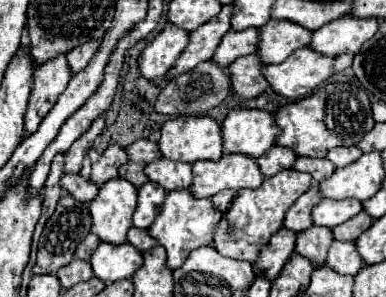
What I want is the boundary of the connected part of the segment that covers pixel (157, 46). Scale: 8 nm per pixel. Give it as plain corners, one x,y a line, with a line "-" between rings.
168,23
142,51
142,61
138,61
140,73
148,79
164,77
174,67
174,61
178,61
188,41
190,33
186,33
186,29
176,29
176,25

